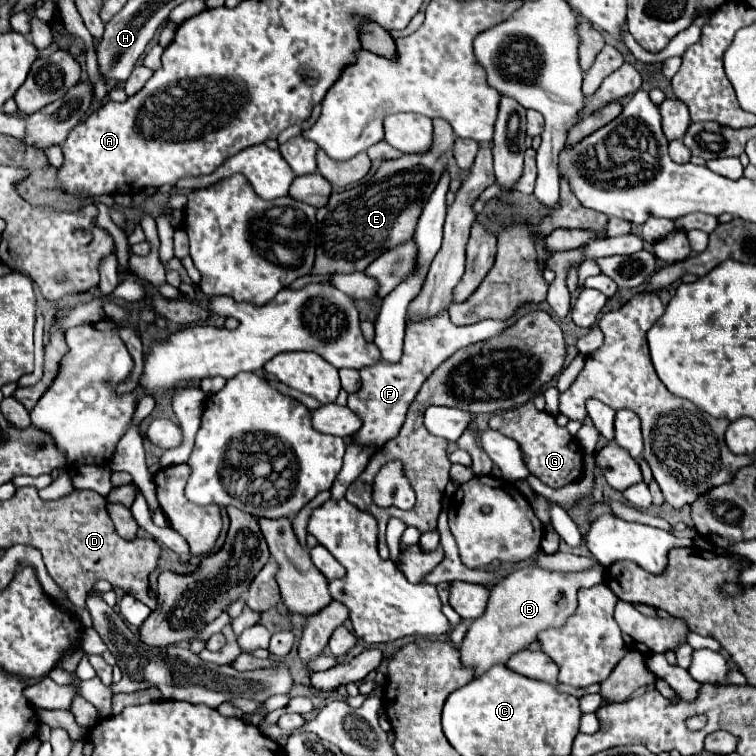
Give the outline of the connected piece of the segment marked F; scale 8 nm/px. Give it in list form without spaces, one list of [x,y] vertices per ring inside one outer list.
[[[443,311],[441,317],[433,317],[433,319],[419,321],[419,323],[409,323],[407,335],[405,335],[403,357],[397,365],[379,361],[373,367],[365,367],[359,371],[361,373],[361,389],[357,393],[351,393],[349,403],[347,403],[349,409],[353,413],[357,413],[363,421],[363,427],[357,431],[357,437],[353,437],[353,441],[365,443],[365,445],[375,443],[381,447],[383,443],[393,439],[393,435],[397,435],[397,431],[401,429],[401,425],[405,421],[405,413],[407,413],[409,405],[413,403],[419,387],[431,375],[433,369],[437,369],[455,351],[469,347],[473,343],[491,339],[491,337],[497,337],[507,327],[509,325],[499,319],[483,319],[483,321],[467,325],[467,327],[457,327],[449,321],[447,311]]]

